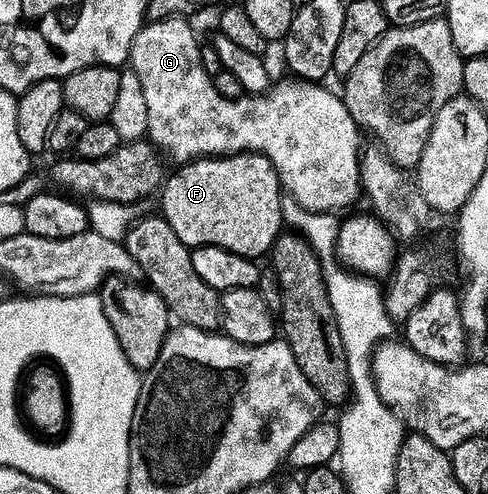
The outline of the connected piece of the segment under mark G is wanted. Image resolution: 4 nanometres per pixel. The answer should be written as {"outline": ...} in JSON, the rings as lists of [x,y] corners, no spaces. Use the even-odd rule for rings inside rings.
{"outline":[[[183,17],[172,19],[163,19],[156,23],[148,22],[137,33],[137,37],[131,46],[131,58],[129,60],[130,70],[137,73],[137,77],[141,77],[141,86],[145,88],[145,102],[149,104],[149,129],[147,130],[150,142],[168,160],[176,159],[176,164],[186,165],[195,162],[196,159],[205,159],[208,157],[222,157],[225,155],[263,155],[269,161],[273,161],[273,165],[279,174],[279,180],[282,181],[284,188],[299,202],[299,205],[305,210],[316,212],[340,213],[346,207],[351,207],[358,201],[359,197],[364,194],[362,185],[362,165],[361,146],[359,147],[359,135],[361,136],[361,128],[355,122],[355,118],[349,113],[346,102],[342,98],[339,99],[331,91],[326,91],[326,86],[308,83],[306,81],[290,81],[291,83],[276,82],[271,90],[265,95],[247,95],[237,100],[226,99],[215,88],[215,81],[208,77],[203,68],[203,47],[199,39],[195,36],[195,31],[190,27],[188,20]]]}

